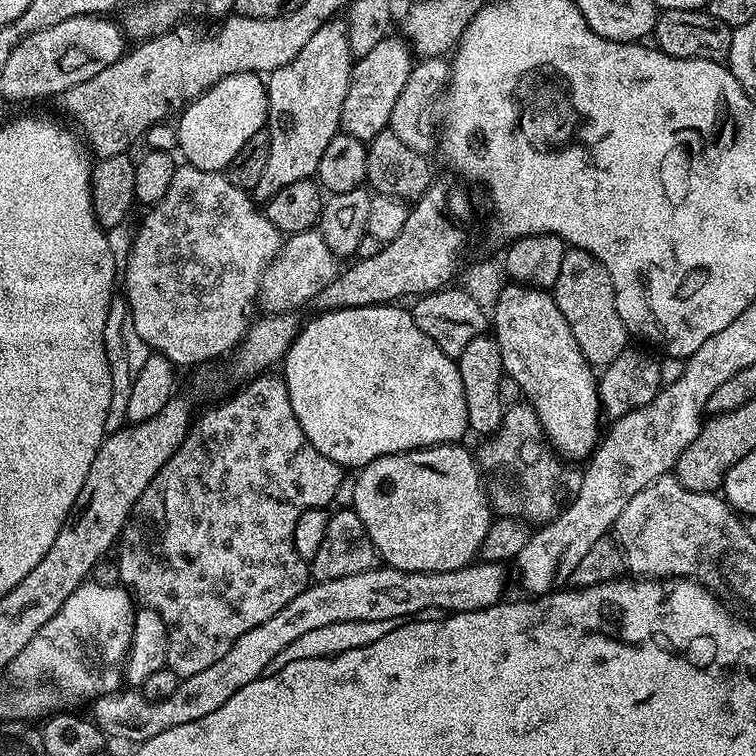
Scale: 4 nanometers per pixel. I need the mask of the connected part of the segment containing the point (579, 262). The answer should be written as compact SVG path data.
M569 247L562 258L562 267L558 273L558 282L550 290L556 299L558 310L562 310L562 318L566 318L566 326L570 326L570 334L574 334L574 342L578 342L578 350L582 350L582 358L592 365L593 369L607 369L617 363L630 341L628 328L618 318L618 306L614 298L614 286L610 282L610 274L594 254L581 248Z

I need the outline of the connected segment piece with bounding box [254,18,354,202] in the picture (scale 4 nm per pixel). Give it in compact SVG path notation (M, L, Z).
M337 18L320 27L286 66L267 73L266 131L270 134L270 159L254 189L257 201L267 202L282 186L316 176L326 146L330 146L336 133L341 131L342 102L346 102L353 63L348 21Z

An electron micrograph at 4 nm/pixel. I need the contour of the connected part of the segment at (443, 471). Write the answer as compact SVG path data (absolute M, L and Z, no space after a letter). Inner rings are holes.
M463 443L435 444L432 448L416 448L413 452L395 452L393 456L380 456L377 460L370 461L355 473L357 486L354 487L354 502L352 508L362 518L362 526L366 526L366 534L374 542L379 559L389 568L410 570L411 572L445 572L465 568L479 557L482 542L487 538L492 529L494 513L492 505L488 503L488 493L484 487L484 477L480 474L480 466L475 455L464 449Z

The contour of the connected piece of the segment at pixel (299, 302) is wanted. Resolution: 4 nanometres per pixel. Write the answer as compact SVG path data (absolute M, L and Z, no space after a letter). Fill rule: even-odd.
M319 230L293 232L280 245L280 253L272 259L272 264L260 280L259 307L265 313L296 312L303 304L309 305L318 290L334 282L342 269L341 261L326 246Z

